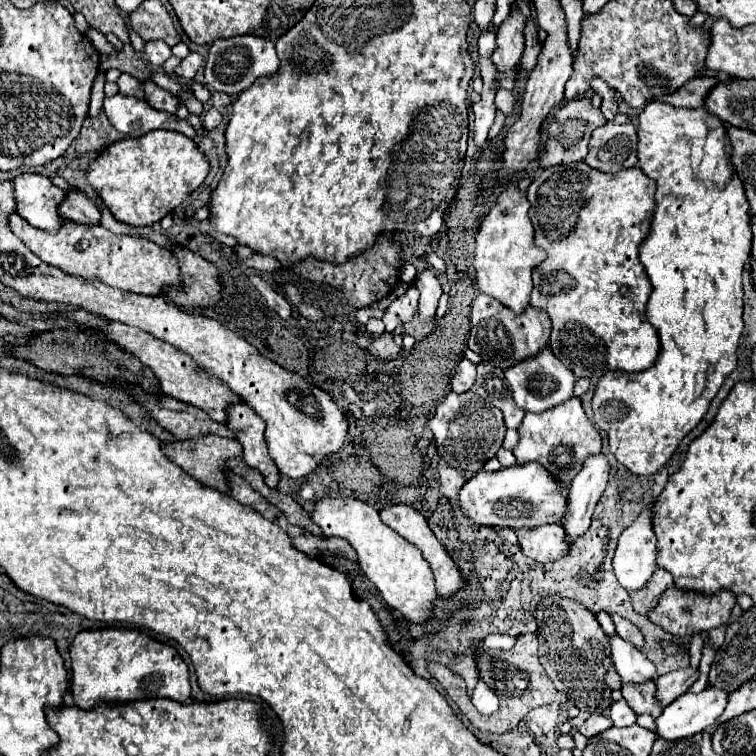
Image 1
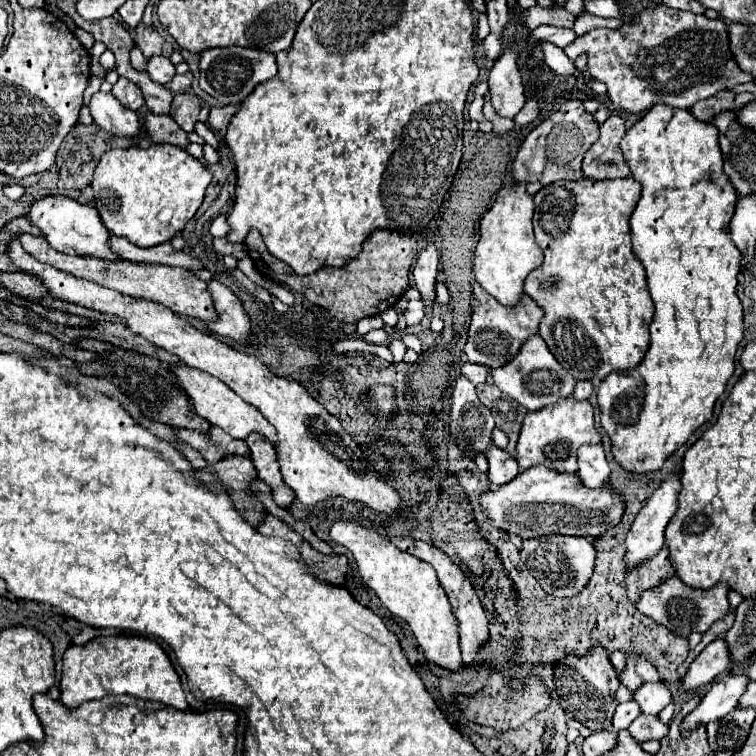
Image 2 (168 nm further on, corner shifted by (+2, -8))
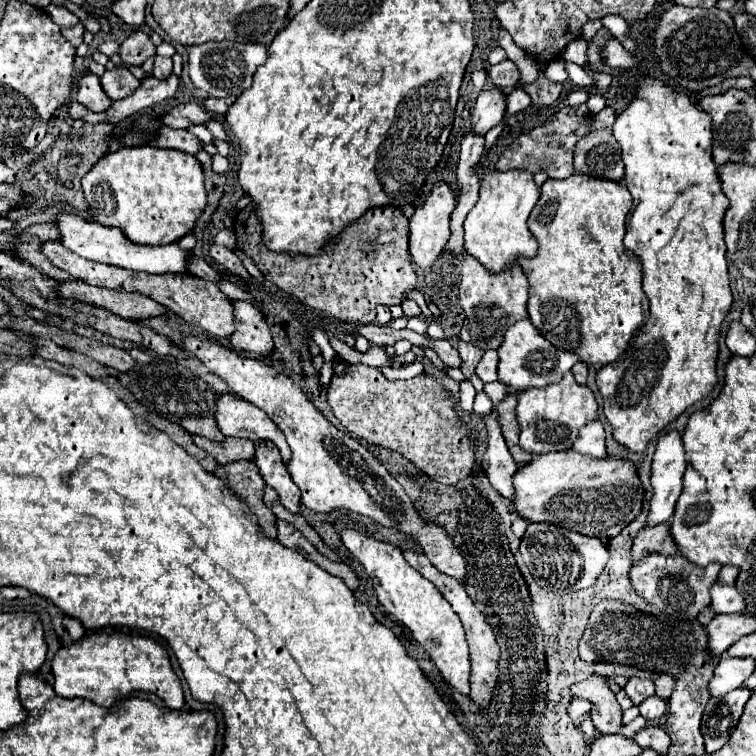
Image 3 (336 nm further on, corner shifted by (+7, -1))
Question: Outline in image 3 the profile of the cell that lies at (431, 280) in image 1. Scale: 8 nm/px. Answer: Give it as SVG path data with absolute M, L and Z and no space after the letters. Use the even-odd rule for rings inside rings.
M436 182L430 190L430 194L416 206L412 218L410 218L410 254L414 258L414 262L420 268L430 268L434 264L434 260L438 258L438 254L442 252L442 248L446 246L448 238L450 238L450 214L456 206L456 196L450 190L450 186L446 182Z

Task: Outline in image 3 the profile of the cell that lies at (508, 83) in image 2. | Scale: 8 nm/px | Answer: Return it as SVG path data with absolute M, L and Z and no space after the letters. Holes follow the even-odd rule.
M498 88L484 90L472 108L470 132L484 136L490 128L494 128L504 118L504 112L506 112L506 102L502 90Z

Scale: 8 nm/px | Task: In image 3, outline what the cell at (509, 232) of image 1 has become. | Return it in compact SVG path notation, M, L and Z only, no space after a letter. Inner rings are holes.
M492 170L484 174L480 182L480 198L468 212L464 222L466 252L474 256L484 268L500 272L506 266L518 262L518 256L534 258L538 242L528 230L528 216L540 198L540 188L534 182L534 174L524 170Z

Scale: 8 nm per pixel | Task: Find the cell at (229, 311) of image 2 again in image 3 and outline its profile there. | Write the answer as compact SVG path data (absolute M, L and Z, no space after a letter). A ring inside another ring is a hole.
M234 302L234 322L236 332L230 336L234 348L254 352L258 356L274 354L274 340L264 314L248 302Z

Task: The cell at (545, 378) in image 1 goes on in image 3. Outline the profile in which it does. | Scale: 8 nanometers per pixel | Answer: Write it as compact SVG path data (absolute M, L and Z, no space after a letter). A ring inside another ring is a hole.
M520 320L520 322L512 324L512 328L508 328L504 342L498 348L498 354L500 354L498 380L508 386L514 386L518 392L522 392L524 388L530 388L530 386L542 388L542 386L558 382L580 360L572 352L564 352L564 350L558 350L552 344L548 344L548 340L544 340L544 336L540 336L540 332L530 324L530 320Z

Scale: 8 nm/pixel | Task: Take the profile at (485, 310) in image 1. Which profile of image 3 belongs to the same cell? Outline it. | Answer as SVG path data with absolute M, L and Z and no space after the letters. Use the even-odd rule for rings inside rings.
M466 256L462 260L458 298L466 314L460 340L476 344L482 350L498 348L504 340L504 332L508 330L508 326L528 318L528 312L526 312L528 280L518 264L512 264L512 268L504 268L504 272L488 272L476 258Z

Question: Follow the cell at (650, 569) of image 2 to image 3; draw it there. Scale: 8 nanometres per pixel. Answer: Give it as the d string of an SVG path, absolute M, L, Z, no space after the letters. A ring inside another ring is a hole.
M656 524L656 528L644 528L632 546L632 560L638 562L640 558L648 554L670 554L674 556L678 552L676 542L670 534L670 524Z

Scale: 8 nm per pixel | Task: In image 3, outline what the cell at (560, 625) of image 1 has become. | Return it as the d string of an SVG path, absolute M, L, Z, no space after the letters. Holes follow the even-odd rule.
M590 676L584 682L578 682L572 686L572 696L574 698L588 698L594 702L592 706L592 722L598 732L602 734L618 734L622 730L622 708L616 704L614 692L608 688L608 680L604 676Z

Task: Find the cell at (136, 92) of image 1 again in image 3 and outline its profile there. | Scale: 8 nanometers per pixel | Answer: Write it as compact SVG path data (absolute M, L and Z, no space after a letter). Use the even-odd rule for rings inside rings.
M116 66L110 72L104 72L100 76L100 84L102 84L102 88L104 88L104 92L108 94L110 100L126 98L140 86L140 82L132 76L132 72L124 70L120 66Z

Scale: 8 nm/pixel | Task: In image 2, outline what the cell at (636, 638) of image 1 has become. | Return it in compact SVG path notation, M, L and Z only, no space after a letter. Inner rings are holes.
M627 653L627 663L625 663L625 669L619 673L619 681L627 689L635 691L639 685L643 685L647 681L661 681L661 679L659 679L653 663L649 663L647 655Z

